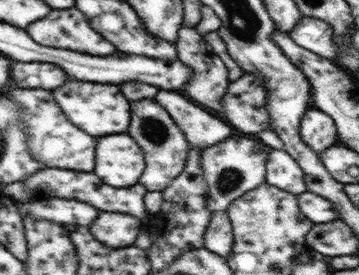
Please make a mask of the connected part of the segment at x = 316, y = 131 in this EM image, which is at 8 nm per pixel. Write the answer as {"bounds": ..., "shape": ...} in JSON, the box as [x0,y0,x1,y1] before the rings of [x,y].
{"bounds":[300,110,339,154],"shape":[[[312,110],[304,113],[300,126],[300,137],[313,151],[320,154],[326,148],[339,143],[334,121],[321,110]]]}

